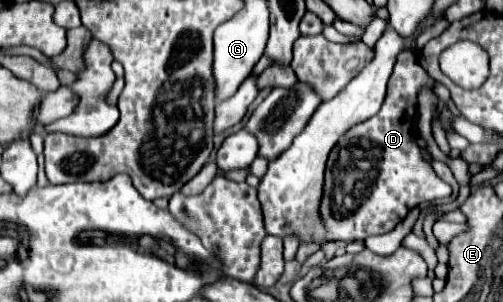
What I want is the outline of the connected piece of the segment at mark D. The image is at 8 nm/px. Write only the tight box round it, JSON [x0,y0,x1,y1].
[319,52,451,242]

